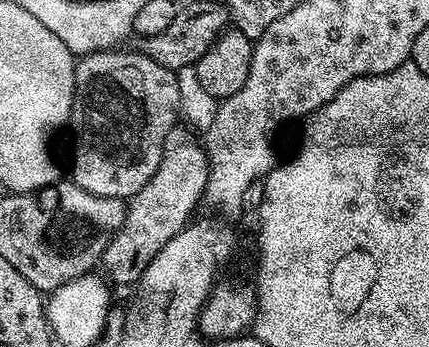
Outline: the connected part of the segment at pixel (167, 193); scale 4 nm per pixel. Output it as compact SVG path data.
M183 124L173 127L169 136L165 136L165 148L161 164L157 164L157 172L153 172L153 176L149 176L149 184L145 184L145 188L127 202L125 224L109 248L105 248L101 259L102 269L107 269L106 277L112 283L115 281L119 286L128 287L138 283L153 256L157 256L157 252L161 252L161 248L165 248L165 244L183 230L192 219L195 205L204 199L203 192L211 169L204 143L200 139L198 142L194 133L194 129Z

